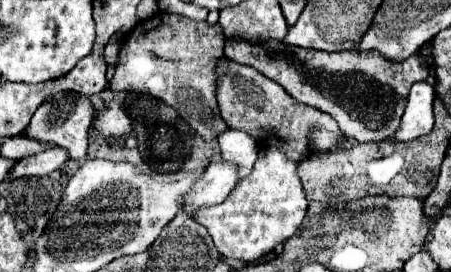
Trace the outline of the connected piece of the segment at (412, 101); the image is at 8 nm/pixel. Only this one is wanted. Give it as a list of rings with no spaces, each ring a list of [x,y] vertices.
[[[416,82],[410,90],[406,112],[402,116],[402,124],[394,140],[408,142],[428,134],[434,128],[432,104],[434,104],[434,86],[426,82]]]

